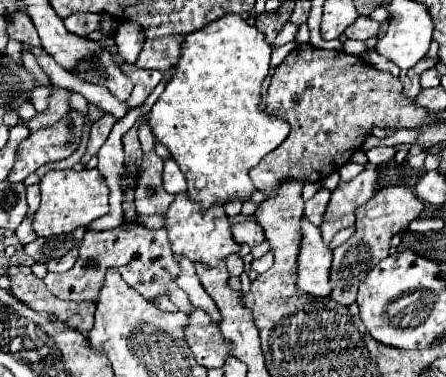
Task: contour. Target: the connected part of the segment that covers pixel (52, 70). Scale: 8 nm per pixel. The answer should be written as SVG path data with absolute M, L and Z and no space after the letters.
M33 47L31 53L35 55L37 63L47 73L47 77L51 79L53 85L57 85L57 87L69 87L69 89L73 89L77 93L77 87L81 87L81 81L73 73L61 69L59 63L55 63L55 59L51 59L51 55L47 55L47 51L43 51L41 47Z

